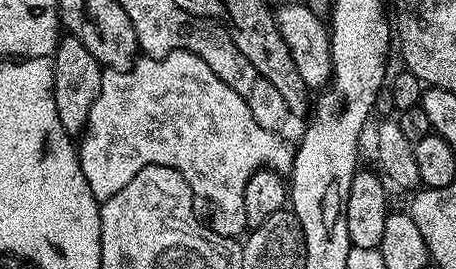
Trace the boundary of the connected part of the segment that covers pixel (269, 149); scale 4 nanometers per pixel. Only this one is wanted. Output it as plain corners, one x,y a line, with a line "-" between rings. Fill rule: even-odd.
173,51
163,59
139,57
127,71
103,70
100,93
77,144
78,160
88,180
88,189
92,189
99,201
120,193
148,165
176,169
188,181
195,200
203,199
210,206
209,227
217,235
238,237
243,234
242,194
248,177
263,168
286,177
294,168
295,148
291,144
289,147
280,136
278,131
263,129
256,117
252,117
252,109
248,109
244,97
236,89
228,89
200,57
187,51

